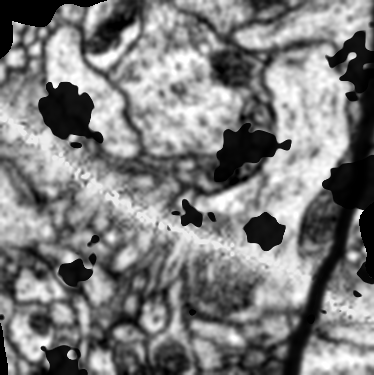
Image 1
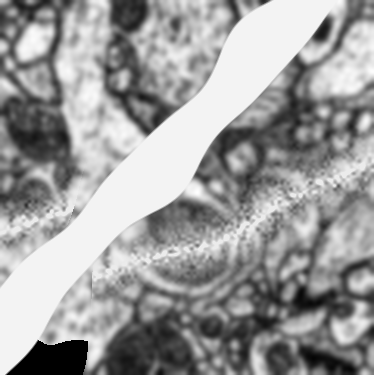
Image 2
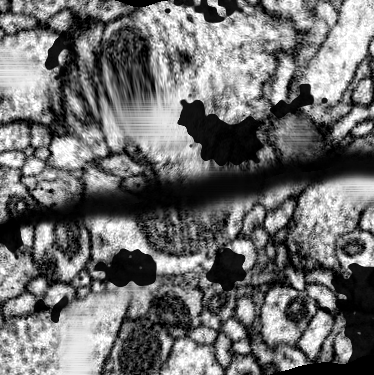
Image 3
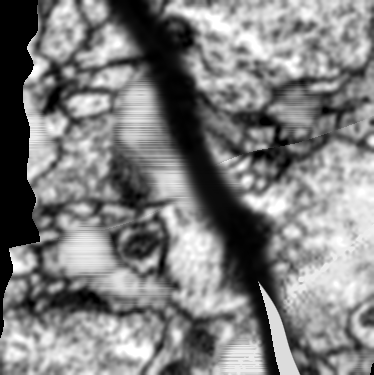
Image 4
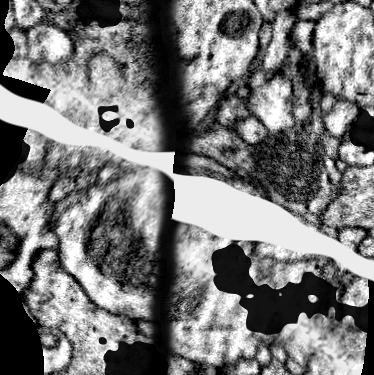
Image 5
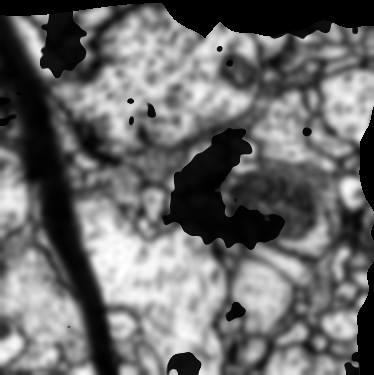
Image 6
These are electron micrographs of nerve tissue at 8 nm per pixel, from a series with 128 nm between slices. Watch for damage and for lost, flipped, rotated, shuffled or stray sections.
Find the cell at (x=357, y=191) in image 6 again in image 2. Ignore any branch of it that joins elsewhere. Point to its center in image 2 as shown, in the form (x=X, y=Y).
(x=0, y=47)

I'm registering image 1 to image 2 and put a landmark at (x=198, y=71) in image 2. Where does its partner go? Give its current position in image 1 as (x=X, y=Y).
(x=158, y=122)

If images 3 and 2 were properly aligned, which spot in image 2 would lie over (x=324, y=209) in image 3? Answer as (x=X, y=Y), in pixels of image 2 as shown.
(x=319, y=278)

